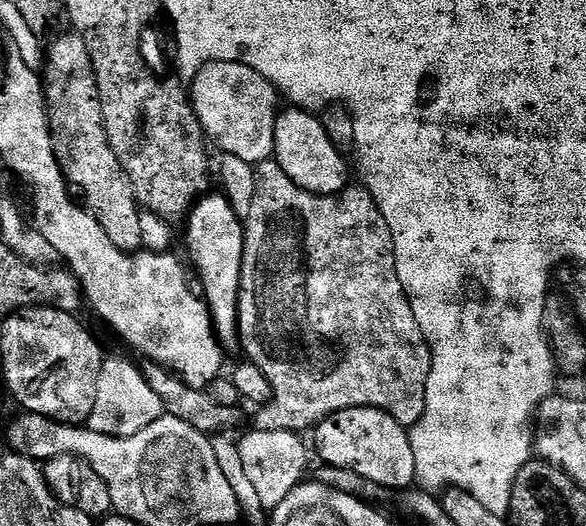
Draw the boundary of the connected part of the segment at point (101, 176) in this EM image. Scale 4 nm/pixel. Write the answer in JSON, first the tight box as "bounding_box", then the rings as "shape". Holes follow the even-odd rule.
{"bounding_box":[44,31,143,253],"shape":[[[69,31],[58,37],[46,53],[46,73],[44,72],[44,92],[46,111],[50,115],[50,131],[62,131],[62,135],[52,135],[54,153],[62,175],[71,186],[79,185],[86,196],[85,208],[104,227],[104,235],[125,253],[137,253],[143,248],[140,235],[140,219],[143,210],[134,196],[134,185],[112,151],[106,134],[106,124],[102,114],[102,100],[98,94],[98,74],[96,61],[86,41],[77,31]],[[72,137],[80,137],[78,151],[72,155]]]}

